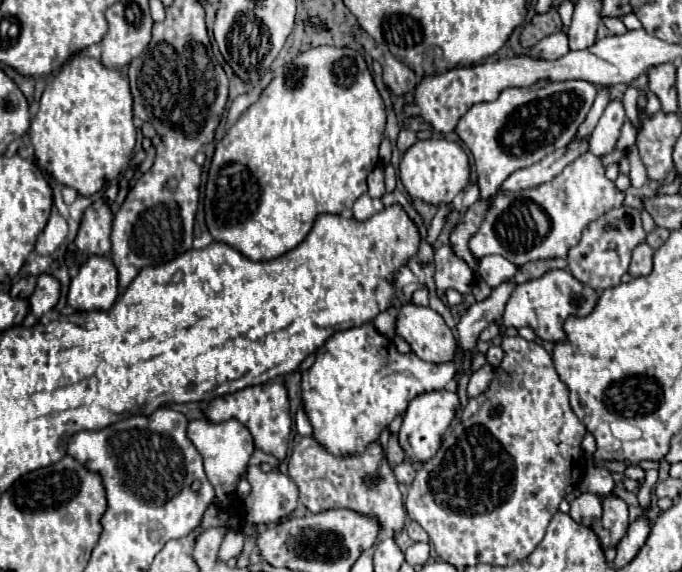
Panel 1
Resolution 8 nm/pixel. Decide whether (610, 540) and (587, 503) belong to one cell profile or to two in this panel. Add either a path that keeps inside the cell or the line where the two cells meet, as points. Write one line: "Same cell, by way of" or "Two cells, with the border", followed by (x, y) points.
Two cells, with the border (592, 528), (602, 518), (603, 515), (601, 498)

